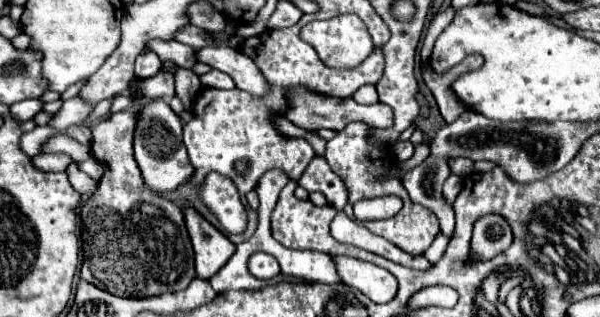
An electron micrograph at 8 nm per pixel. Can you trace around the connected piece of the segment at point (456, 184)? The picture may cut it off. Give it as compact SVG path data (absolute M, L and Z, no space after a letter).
M452 173L443 184L443 196L446 203L454 203L462 189L463 179Z

